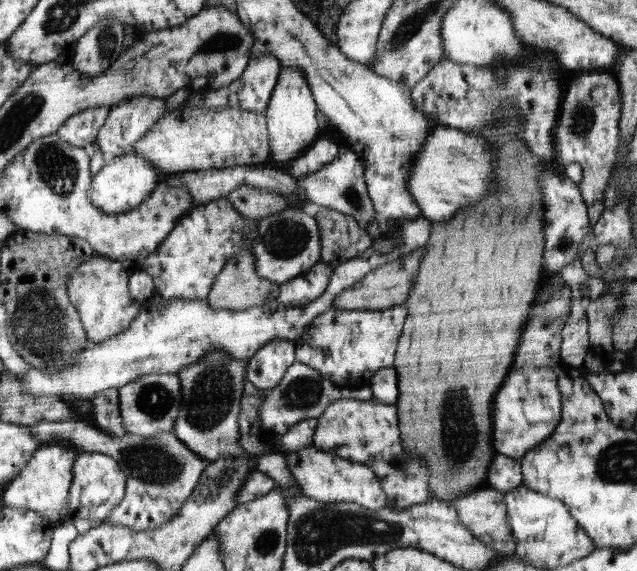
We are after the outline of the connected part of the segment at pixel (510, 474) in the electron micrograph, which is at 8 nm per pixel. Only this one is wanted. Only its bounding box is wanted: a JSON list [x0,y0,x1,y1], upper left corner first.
[488,454,524,493]

